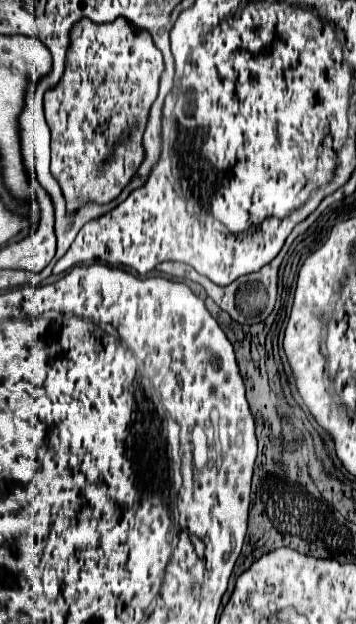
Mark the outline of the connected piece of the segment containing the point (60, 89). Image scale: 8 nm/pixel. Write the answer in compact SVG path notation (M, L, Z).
M83 17L73 25L71 45L67 51L67 69L61 81L45 93L43 107L51 129L51 175L53 171L55 175L59 173L61 181L63 173L67 193L71 193L71 197L79 203L79 209L87 203L105 205L119 197L141 167L145 159L143 133L147 127L149 109L157 99L163 71L163 55L155 47L149 31L137 29L125 17L117 17L117 21L111 23L93 23L91 19Z

